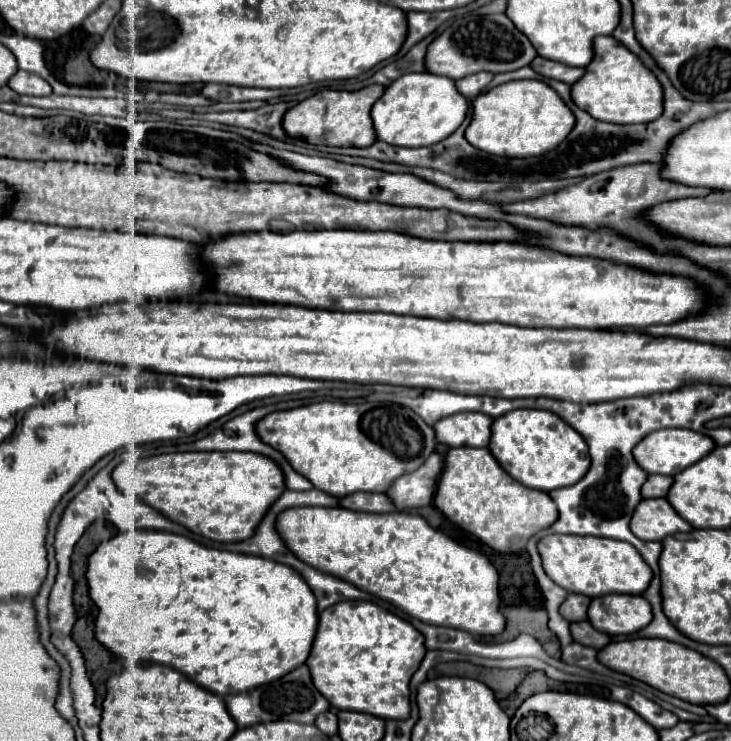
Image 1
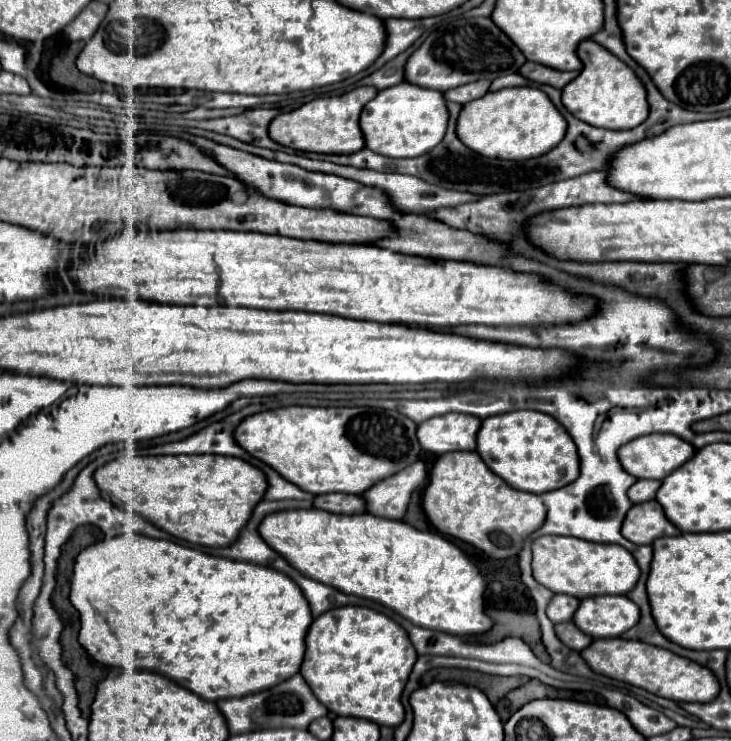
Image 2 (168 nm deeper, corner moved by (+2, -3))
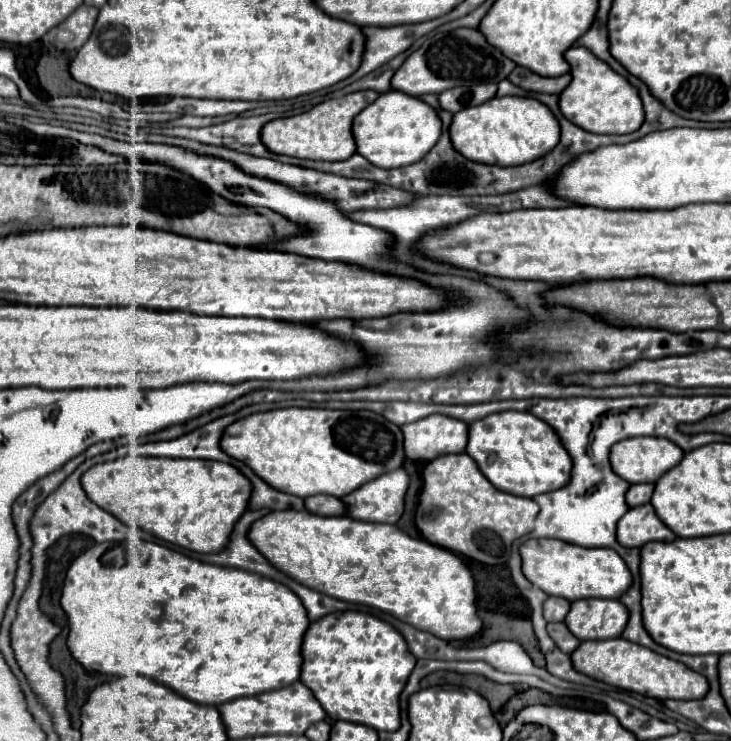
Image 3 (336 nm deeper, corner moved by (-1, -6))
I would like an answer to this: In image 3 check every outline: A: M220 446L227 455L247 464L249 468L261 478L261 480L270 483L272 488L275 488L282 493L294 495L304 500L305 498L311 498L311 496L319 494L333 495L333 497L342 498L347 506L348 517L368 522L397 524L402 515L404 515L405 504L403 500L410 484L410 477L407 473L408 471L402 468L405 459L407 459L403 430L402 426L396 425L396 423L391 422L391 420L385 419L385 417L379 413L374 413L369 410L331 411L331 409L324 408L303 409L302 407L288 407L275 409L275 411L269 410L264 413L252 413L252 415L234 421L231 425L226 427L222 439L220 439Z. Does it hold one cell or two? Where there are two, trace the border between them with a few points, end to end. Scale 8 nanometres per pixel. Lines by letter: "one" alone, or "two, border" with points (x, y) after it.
A: two, border (401, 468), (380, 474), (342, 498)

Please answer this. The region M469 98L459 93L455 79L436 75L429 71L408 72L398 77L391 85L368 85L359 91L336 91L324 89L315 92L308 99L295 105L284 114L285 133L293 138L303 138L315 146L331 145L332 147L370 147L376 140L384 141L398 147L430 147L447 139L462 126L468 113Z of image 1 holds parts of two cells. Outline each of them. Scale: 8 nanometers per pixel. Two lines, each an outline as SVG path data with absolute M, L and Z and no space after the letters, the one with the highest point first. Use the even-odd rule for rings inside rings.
M429 71L405 73L385 87L384 94L372 107L377 140L410 148L438 144L462 126L468 113L468 101L468 97L459 93L455 79Z
M368 85L359 91L324 89L295 105L284 114L285 133L293 138L303 138L315 146L370 147L377 140L372 121L372 107L384 94L384 85Z

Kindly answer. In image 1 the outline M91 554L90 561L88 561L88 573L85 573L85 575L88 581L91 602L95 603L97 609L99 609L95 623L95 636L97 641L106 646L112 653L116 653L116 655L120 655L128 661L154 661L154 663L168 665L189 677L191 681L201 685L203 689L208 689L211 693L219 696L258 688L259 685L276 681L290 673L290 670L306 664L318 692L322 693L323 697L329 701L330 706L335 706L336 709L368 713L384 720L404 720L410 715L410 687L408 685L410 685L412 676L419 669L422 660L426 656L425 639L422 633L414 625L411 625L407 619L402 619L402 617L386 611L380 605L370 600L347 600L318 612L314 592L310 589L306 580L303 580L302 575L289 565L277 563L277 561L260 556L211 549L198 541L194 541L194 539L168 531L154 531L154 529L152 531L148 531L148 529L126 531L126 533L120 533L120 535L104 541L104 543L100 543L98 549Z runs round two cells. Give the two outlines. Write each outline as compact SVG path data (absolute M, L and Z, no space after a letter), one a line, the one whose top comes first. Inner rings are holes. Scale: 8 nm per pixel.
M168 531L120 533L91 553L85 573L91 602L99 609L95 636L128 661L154 661L178 670L219 696L271 683L308 660L319 623L317 600L301 574L268 558L211 549Z
M347 600L319 612L319 623L316 630L316 636L312 642L310 654L308 660L305 661L305 664L309 667L312 682L314 682L314 685L318 688L318 692L322 693L323 697L329 701L330 706L335 706L335 708L339 710L368 713L369 715L375 715L384 720L404 720L408 718L411 711L410 687L408 685L410 685L412 676L416 673L416 670L419 669L420 664L422 664L422 660L424 660L426 653L427 648L422 633L420 633L414 625L411 625L407 619L402 619L402 617L398 617L398 615L386 611L386 609L370 600Z

